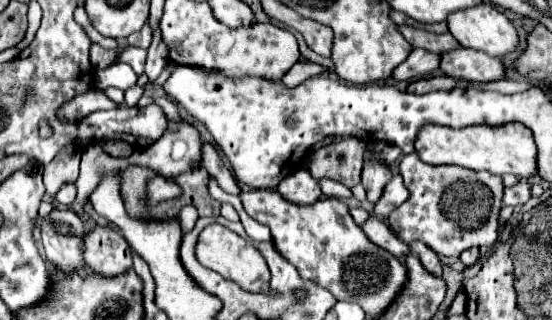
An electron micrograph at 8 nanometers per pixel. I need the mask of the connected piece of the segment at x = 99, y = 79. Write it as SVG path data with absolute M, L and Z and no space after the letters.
M116 63L114 67L108 67L104 71L98 71L94 75L94 85L100 89L108 89L108 87L118 87L118 89L128 89L132 85L136 85L136 73L132 71L130 65L126 63Z

